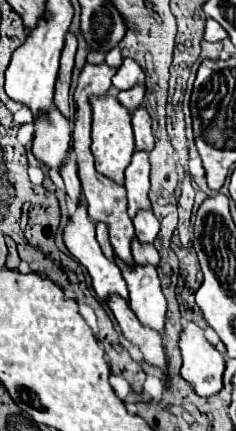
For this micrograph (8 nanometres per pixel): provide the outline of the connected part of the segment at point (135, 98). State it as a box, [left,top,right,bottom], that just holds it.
[116,85,146,115]

